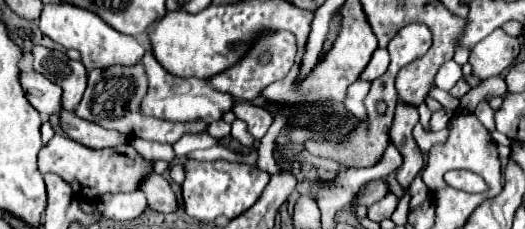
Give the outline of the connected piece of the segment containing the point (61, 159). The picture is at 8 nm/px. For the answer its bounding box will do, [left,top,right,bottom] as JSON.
[39,135,151,201]

